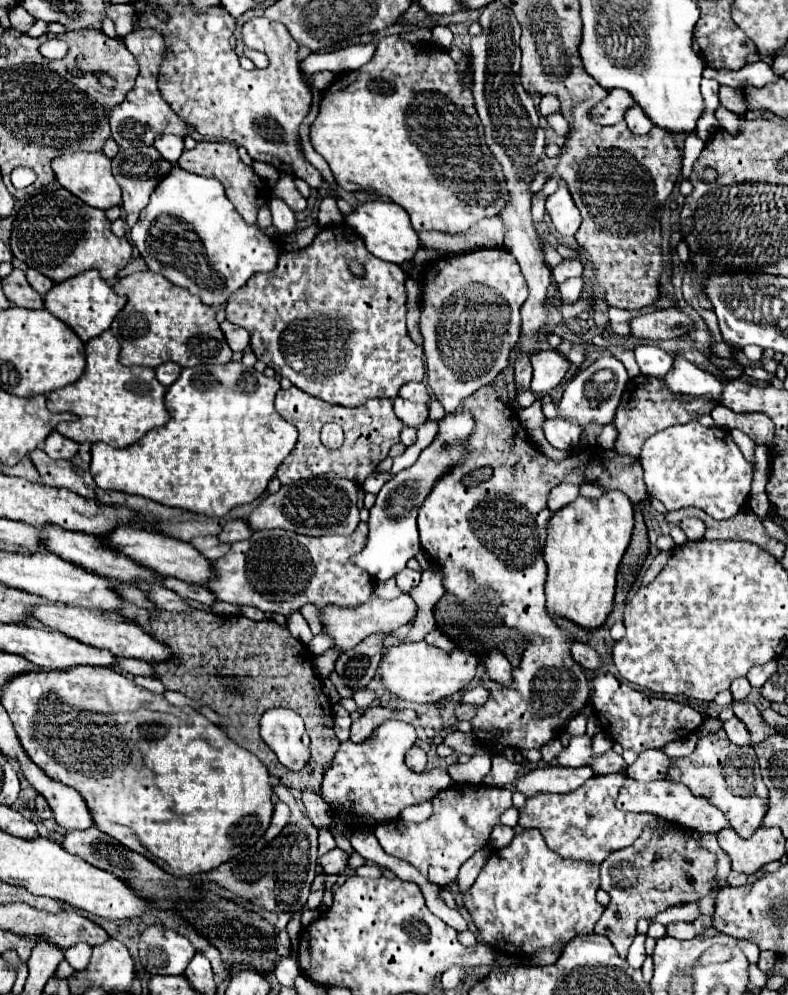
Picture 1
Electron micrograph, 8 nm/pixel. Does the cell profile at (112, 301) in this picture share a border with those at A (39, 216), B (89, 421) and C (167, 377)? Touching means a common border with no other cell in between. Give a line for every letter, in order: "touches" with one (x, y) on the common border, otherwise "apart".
A: touches (82, 272)
B: touches (97, 335)
C: apart

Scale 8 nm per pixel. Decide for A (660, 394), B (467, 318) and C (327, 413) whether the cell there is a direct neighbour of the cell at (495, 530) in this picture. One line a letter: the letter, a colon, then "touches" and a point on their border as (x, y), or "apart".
A: touches (625, 455)
B: touches (474, 392)
C: apart

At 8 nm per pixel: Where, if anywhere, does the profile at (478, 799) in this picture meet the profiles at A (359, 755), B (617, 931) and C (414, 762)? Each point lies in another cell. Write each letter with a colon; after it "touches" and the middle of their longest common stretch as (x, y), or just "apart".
A: touches (440, 789)
B: apart
C: apart

